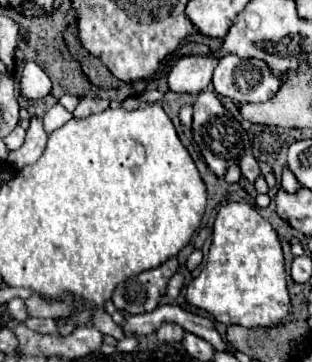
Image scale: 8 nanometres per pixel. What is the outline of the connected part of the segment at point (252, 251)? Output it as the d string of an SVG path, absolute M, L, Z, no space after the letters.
M226 202L218 208L212 246L202 272L188 282L186 300L222 324L274 328L290 310L284 252L276 230L248 202Z

